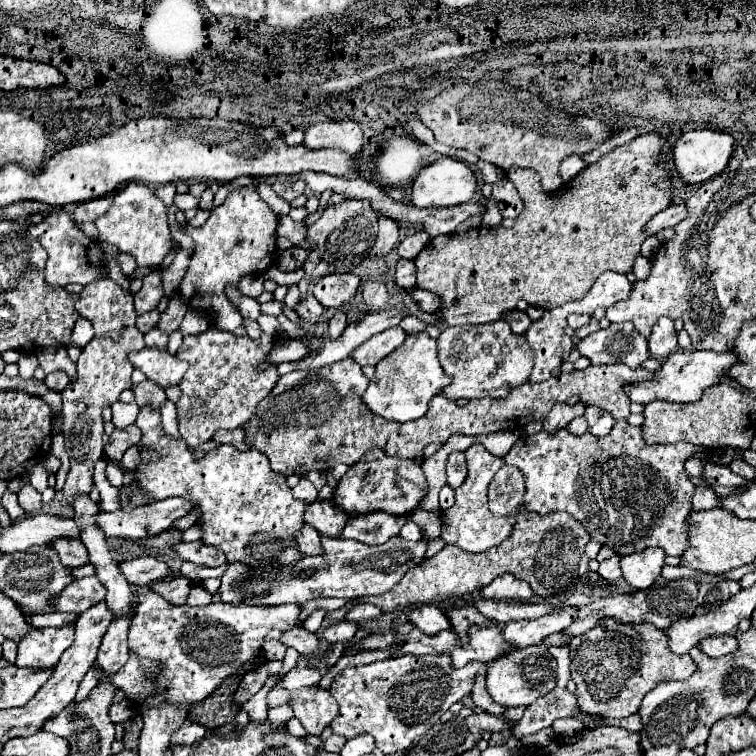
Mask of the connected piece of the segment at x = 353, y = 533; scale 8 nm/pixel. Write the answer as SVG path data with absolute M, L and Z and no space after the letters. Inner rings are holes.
M383 512L359 514L359 516L349 518L347 526L341 532L341 538L351 538L369 546L377 546L377 544L387 542L387 538L399 534L405 522L407 518L395 518Z

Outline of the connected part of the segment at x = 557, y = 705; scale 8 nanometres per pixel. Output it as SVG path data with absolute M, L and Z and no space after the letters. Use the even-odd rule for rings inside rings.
M557 684L549 694L545 694L543 698L539 698L527 706L523 718L513 728L513 734L515 734L515 738L533 734L537 730L549 728L557 718L575 718L575 720L583 722L583 726L589 730L597 728L601 724L601 720L597 720L591 714L581 712L577 708L577 700L573 698L571 692L565 690L565 684Z

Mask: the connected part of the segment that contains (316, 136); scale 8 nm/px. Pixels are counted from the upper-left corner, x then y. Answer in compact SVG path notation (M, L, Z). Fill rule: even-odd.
M343 120L343 122L321 122L311 126L305 132L303 146L309 150L343 150L351 156L361 152L363 144L363 132L357 122Z

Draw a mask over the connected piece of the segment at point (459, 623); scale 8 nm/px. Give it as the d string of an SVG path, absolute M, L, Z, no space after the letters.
M475 606L451 608L451 610L447 610L447 616L449 616L451 624L455 626L455 632L457 632L461 644L467 644L467 634L469 634L471 626L495 626L495 620L483 618L483 614L479 614L475 610Z

